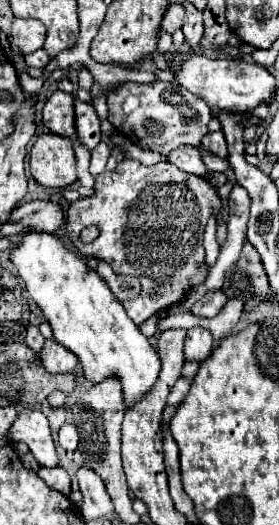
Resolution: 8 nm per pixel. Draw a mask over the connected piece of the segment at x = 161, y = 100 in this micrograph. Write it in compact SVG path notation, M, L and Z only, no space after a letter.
M157 81L151 85L141 85L141 83L123 83L115 93L107 97L109 105L109 121L111 125L123 133L131 143L157 151L161 155L169 155L173 149L181 145L191 145L197 151L201 151L203 161L209 171L221 171L225 173L229 169L227 159L215 157L209 151L203 149L201 137L207 135L207 123L211 119L211 109L207 103L203 103L199 97L193 93L187 93L177 83L165 83Z

